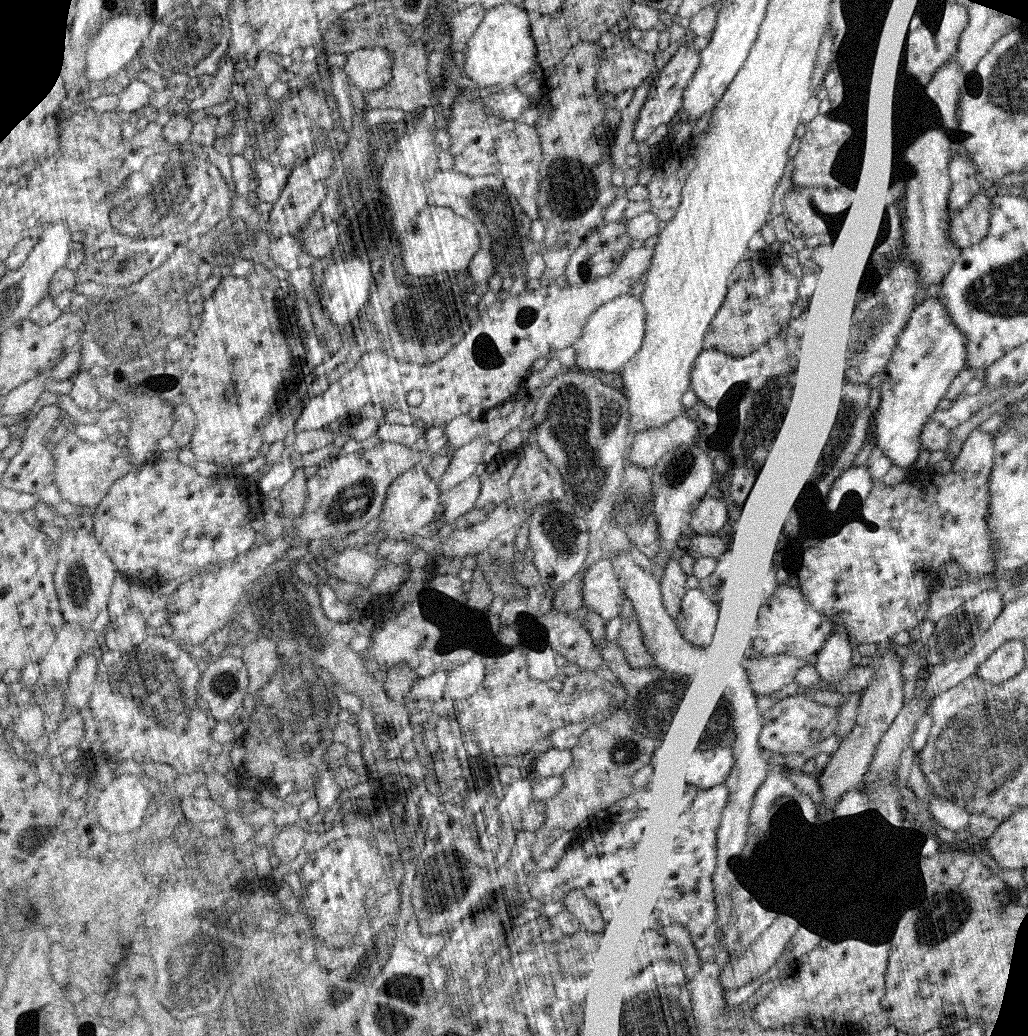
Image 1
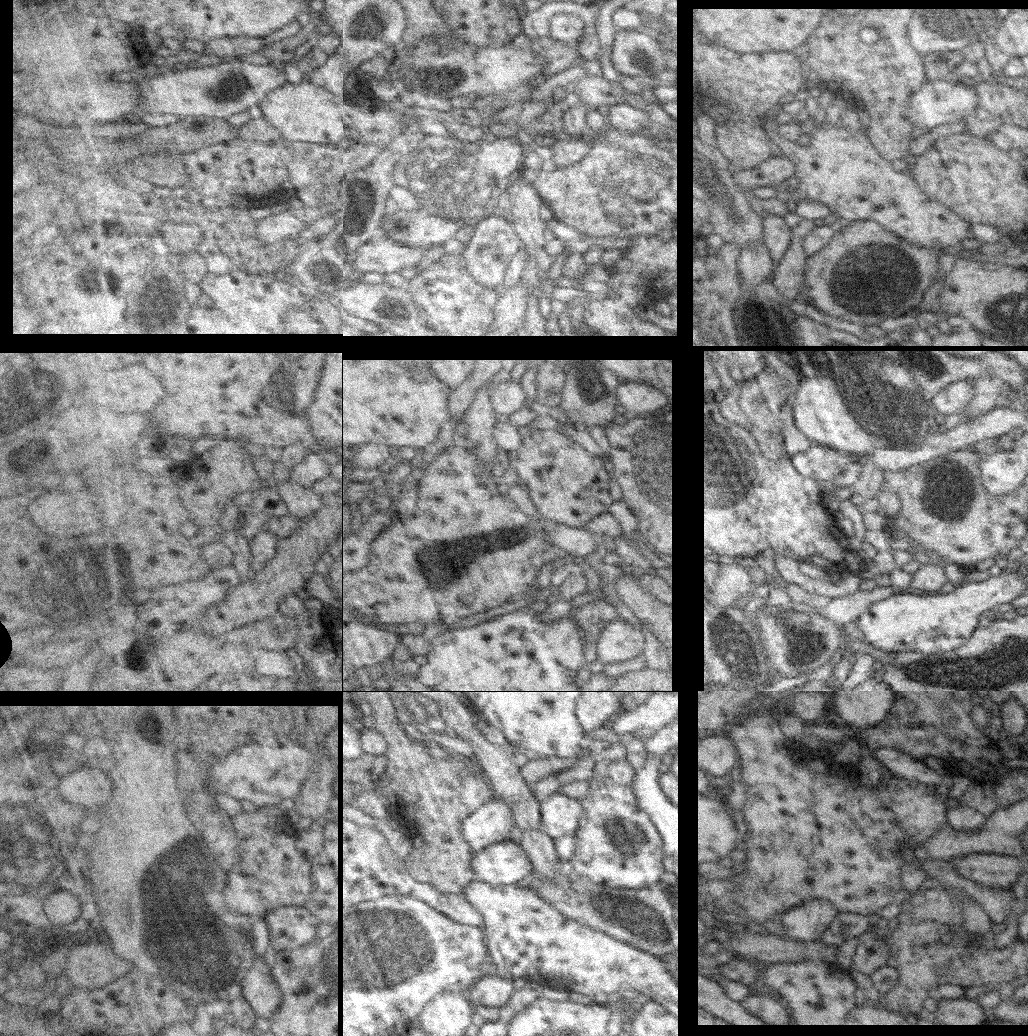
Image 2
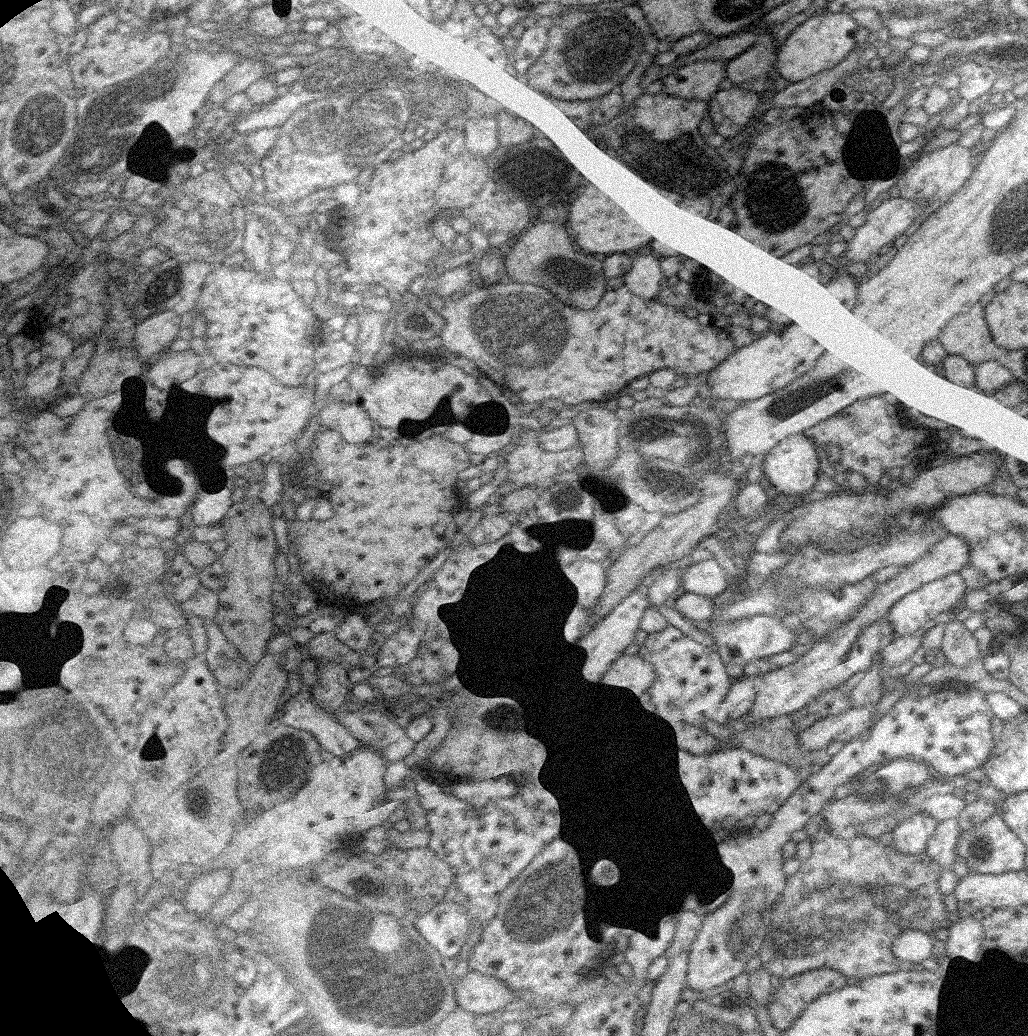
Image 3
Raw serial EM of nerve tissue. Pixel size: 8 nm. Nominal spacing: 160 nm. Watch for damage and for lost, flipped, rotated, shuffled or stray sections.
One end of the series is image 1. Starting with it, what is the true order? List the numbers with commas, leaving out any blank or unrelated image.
1, 3, 2

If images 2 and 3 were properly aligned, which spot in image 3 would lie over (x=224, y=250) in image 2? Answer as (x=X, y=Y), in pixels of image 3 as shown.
(x=17, y=407)

